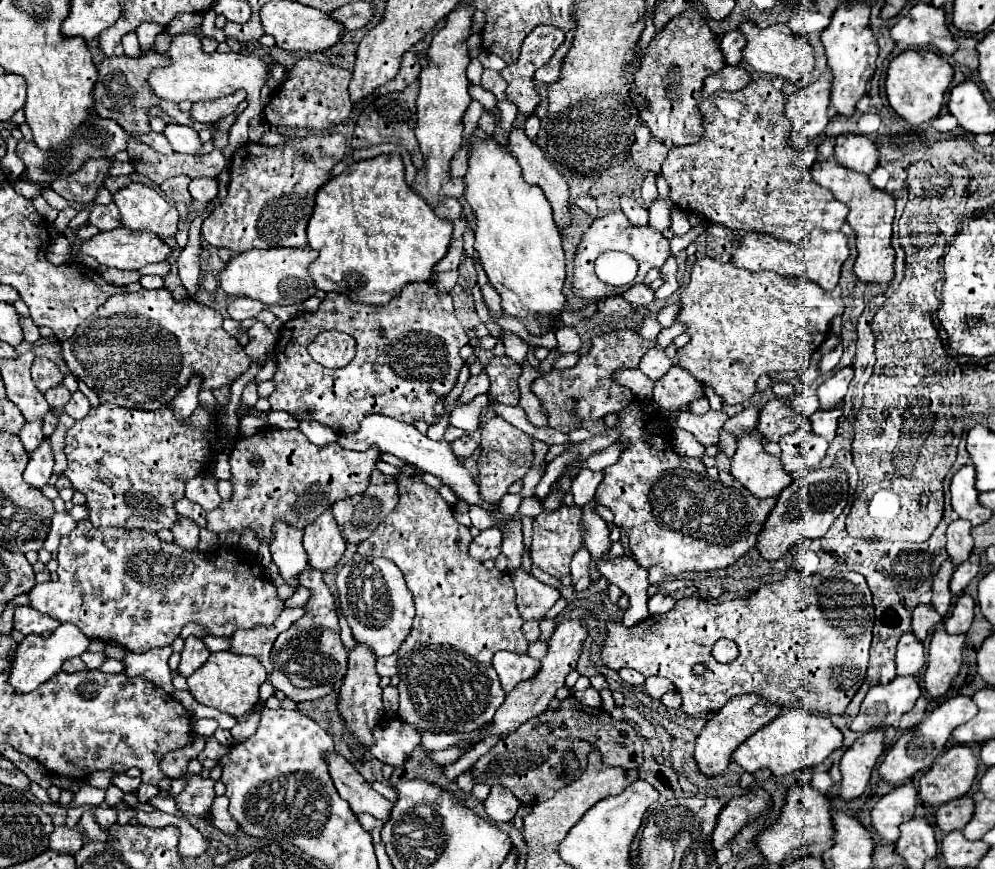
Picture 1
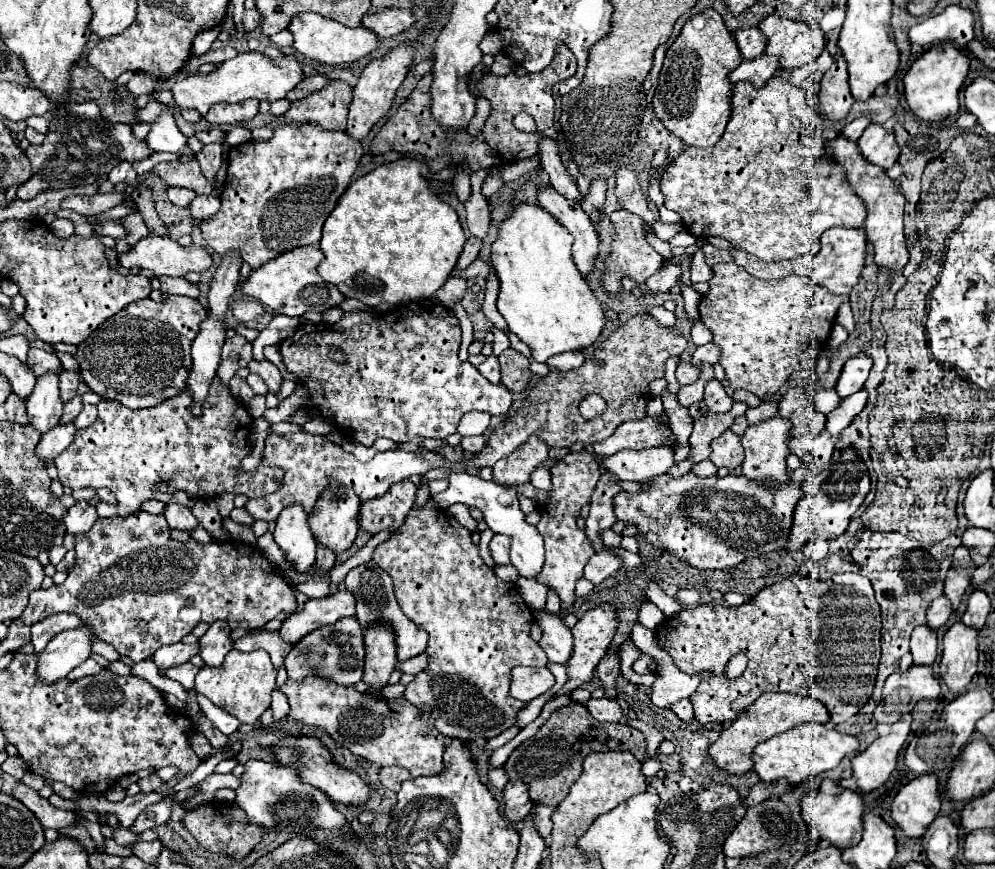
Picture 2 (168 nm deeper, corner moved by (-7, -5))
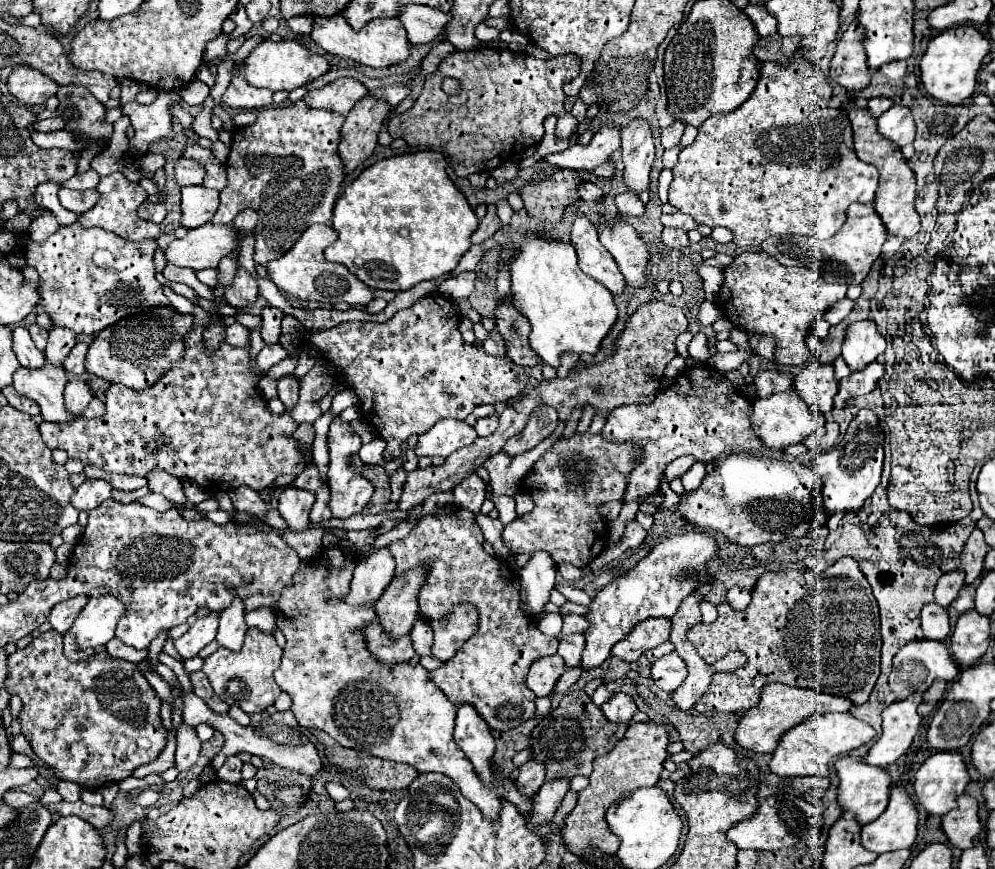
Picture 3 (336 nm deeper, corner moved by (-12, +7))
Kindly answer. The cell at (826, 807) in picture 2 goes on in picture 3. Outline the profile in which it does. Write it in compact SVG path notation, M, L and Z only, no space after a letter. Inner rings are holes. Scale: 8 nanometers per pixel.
M839 759L835 763L837 775L841 779L839 783L839 805L845 811L845 815L849 817L857 817L859 823L869 823L873 819L877 819L889 803L889 787L891 787L891 775L887 769L883 767L873 767L865 761L851 761L851 759Z

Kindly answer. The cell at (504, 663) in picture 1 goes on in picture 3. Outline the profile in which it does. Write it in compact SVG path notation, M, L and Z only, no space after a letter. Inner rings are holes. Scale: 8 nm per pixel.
M553 655L553 657L545 657L539 659L537 663L533 663L533 667L529 669L527 675L527 687L537 695L537 697L549 697L553 695L555 683L559 681L559 677L565 671L565 663L561 659L561 655Z

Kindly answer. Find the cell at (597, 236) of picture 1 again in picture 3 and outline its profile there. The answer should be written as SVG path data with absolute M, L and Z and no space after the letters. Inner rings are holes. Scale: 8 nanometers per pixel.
M627 191L627 193L621 193L615 197L615 205L617 209L623 213L623 215L635 215L635 217L641 217L645 213L645 205L641 203L641 199Z

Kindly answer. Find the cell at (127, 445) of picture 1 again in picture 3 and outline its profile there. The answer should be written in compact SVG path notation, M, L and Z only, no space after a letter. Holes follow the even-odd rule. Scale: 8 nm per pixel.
M193 323L191 331L183 337L183 359L151 387L143 391L125 385L111 385L107 391L107 413L99 419L79 417L73 423L41 423L39 431L49 449L65 449L69 457L83 461L83 465L97 465L111 473L145 475L151 469L165 469L179 479L195 481L207 491L229 491L247 485L255 491L269 487L279 475L299 475L305 469L301 459L299 441L293 437L299 427L289 413L273 415L267 401L261 397L257 385L265 375L249 353L249 347L237 349L221 343L217 351L207 353L203 345L203 325Z

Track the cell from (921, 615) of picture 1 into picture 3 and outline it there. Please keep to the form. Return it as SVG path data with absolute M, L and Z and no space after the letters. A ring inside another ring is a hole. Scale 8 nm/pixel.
M957 567L953 571L947 571L945 575L941 575L941 579L937 581L935 587L935 601L941 607L949 607L951 601L957 597L959 589L965 585L965 573Z

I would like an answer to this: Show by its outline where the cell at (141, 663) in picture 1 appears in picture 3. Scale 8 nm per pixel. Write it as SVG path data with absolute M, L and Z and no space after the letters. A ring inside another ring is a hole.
M211 611L207 617L197 619L189 631L175 639L175 649L177 653L185 659L185 657L197 657L197 653L215 639L217 633L217 625L219 625L219 613Z

